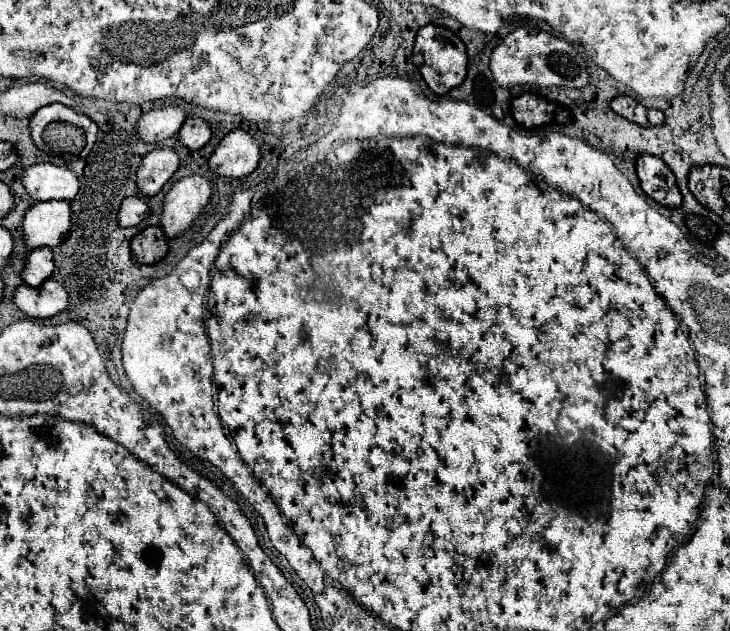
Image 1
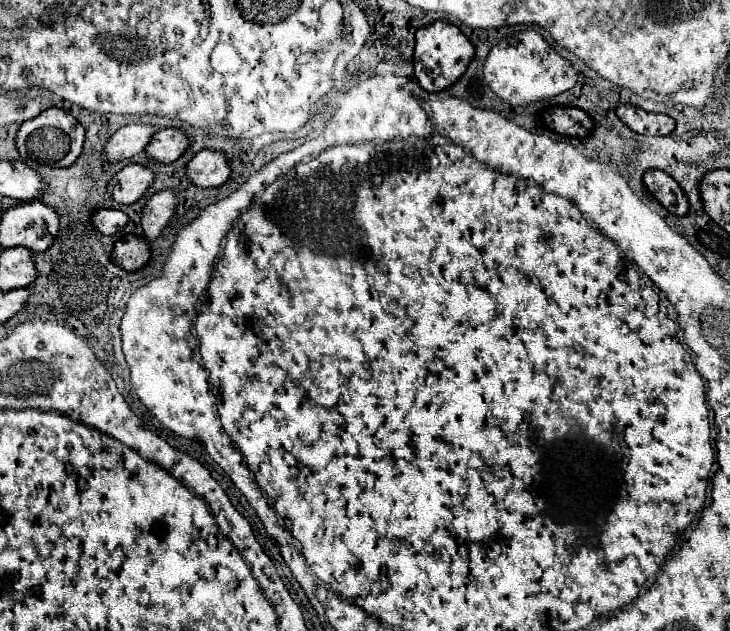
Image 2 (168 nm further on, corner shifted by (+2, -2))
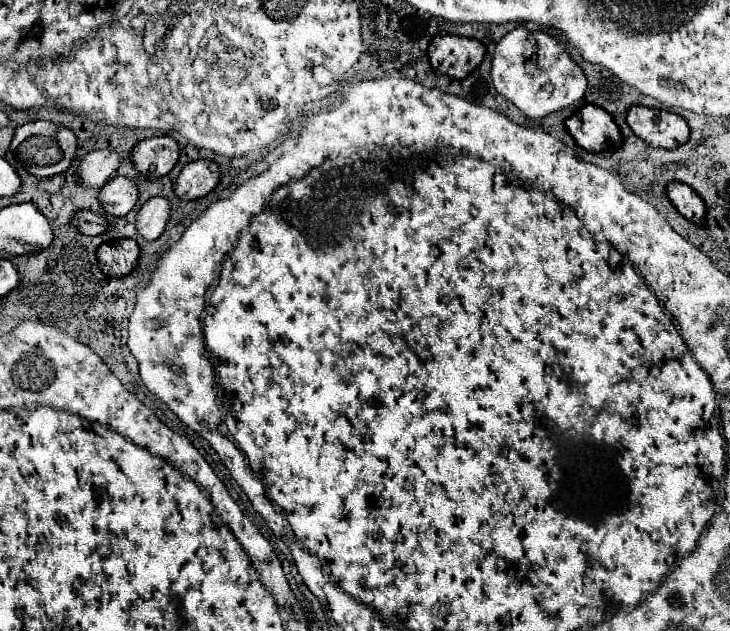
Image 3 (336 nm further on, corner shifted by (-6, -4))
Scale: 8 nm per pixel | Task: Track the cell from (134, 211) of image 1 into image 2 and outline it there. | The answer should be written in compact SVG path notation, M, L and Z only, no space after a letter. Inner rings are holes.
M104 209L100 213L96 213L96 217L92 217L92 223L96 225L96 229L100 229L100 233L104 235L114 235L118 233L124 225L128 225L128 215L124 211L116 211L116 209Z

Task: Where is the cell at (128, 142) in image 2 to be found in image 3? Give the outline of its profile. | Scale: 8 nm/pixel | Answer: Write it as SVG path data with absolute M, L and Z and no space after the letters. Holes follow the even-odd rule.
M90 151L80 159L78 165L78 179L84 183L84 187L100 189L118 169L120 155L116 151Z

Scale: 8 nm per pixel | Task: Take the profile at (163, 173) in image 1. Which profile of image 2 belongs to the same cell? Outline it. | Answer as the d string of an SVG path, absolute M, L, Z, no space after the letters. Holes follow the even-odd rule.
M126 165L108 187L118 203L136 203L154 183L154 171L146 165Z

